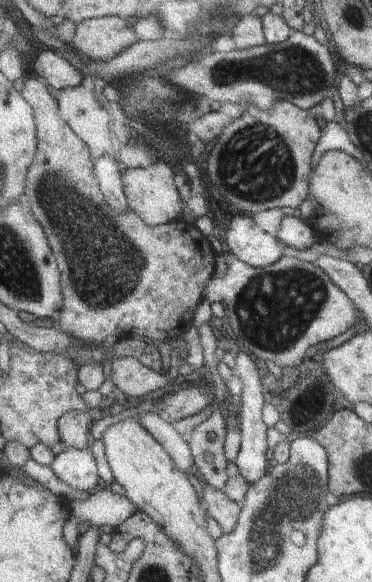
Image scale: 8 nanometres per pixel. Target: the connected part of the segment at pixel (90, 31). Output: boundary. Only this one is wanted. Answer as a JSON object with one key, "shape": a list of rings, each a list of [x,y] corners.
{"shape":[[[100,17],[77,24],[76,36],[71,47],[80,54],[78,57],[91,58],[91,60],[111,60],[127,50],[131,44],[137,42],[137,34],[127,20],[119,17]]]}

